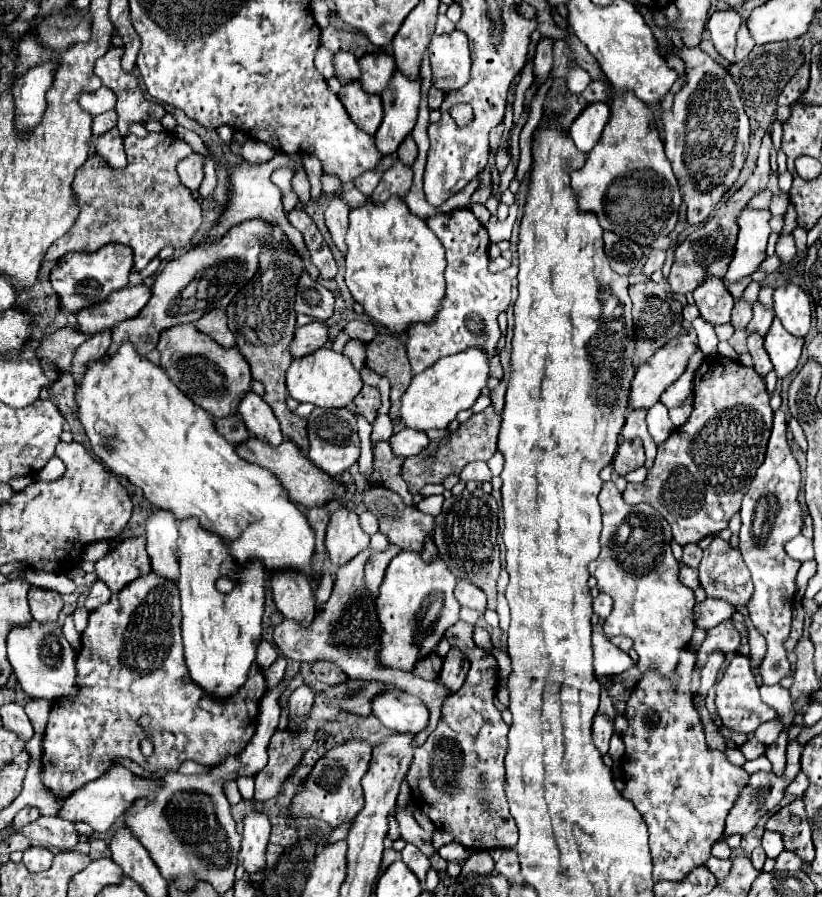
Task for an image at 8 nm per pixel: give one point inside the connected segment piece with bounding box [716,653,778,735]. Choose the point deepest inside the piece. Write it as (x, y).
(739, 705)

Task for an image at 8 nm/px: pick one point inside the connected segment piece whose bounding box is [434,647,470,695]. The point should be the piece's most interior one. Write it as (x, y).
(455, 665)

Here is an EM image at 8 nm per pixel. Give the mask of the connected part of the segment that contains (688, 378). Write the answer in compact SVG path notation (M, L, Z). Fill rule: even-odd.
M698 347L696 353L690 357L688 367L686 367L686 371L682 373L682 377L680 377L678 381L674 381L674 383L662 393L662 399L660 399L660 401L662 401L668 409L672 409L672 407L680 407L680 405L686 401L686 397L692 395L694 375L696 375L696 371L698 371L702 359L704 359L704 353L702 353L702 349Z

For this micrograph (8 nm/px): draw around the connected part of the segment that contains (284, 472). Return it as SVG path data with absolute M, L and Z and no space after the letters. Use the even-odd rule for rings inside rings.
M248 437L246 441L242 441L242 445L236 445L236 453L242 459L246 459L248 463L270 469L280 479L282 487L292 497L292 501L302 507L326 505L332 499L344 497L344 487L338 481L334 481L330 475L322 473L292 441L282 441L282 445L272 447L272 445L266 445L266 441L262 441L258 437Z

